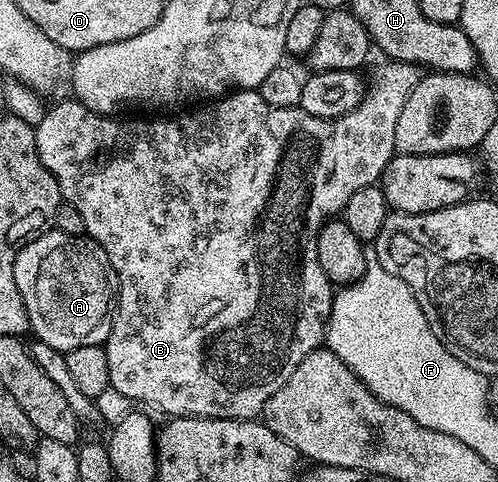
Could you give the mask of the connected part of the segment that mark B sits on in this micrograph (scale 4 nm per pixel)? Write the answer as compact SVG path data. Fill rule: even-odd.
M384 60L384 63L373 72L372 79L370 77L367 79L364 98L358 104L358 108L354 108L337 118L310 116L305 110L299 108L294 110L290 108L270 108L270 104L266 104L266 100L262 100L259 89L233 90L215 100L209 101L207 104L201 105L199 108L192 108L187 112L177 113L180 114L177 118L152 118L149 122L144 118L128 118L132 116L101 116L75 100L60 100L45 109L42 120L34 128L38 156L45 168L54 176L54 180L58 180L61 199L74 204L74 208L78 208L78 213L81 214L82 220L86 224L87 237L94 239L104 249L106 256L110 256L110 264L118 276L120 293L116 296L116 314L112 317L112 327L110 328L108 341L103 345L106 352L106 360L110 364L111 389L122 392L122 396L129 398L133 404L145 402L146 405L153 406L156 410L161 410L164 416L247 418L252 420L257 416L263 415L266 400L270 400L270 396L274 396L274 392L278 392L278 388L282 388L282 384L286 384L286 380L290 380L290 375L293 374L294 368L298 368L298 364L302 364L302 360L306 360L306 356L310 356L310 352L321 349L326 342L326 331L328 328L328 317L332 311L334 286L333 283L329 282L326 272L322 272L322 264L318 264L318 232L324 227L325 222L335 219L343 211L346 200L350 200L350 196L354 196L354 192L358 192L358 188L366 188L379 183L386 164L397 153L396 145L394 144L394 128L398 128L398 116L402 112L402 104L406 104L406 96L410 96L412 89L420 83L421 77L421 67L415 62Z

